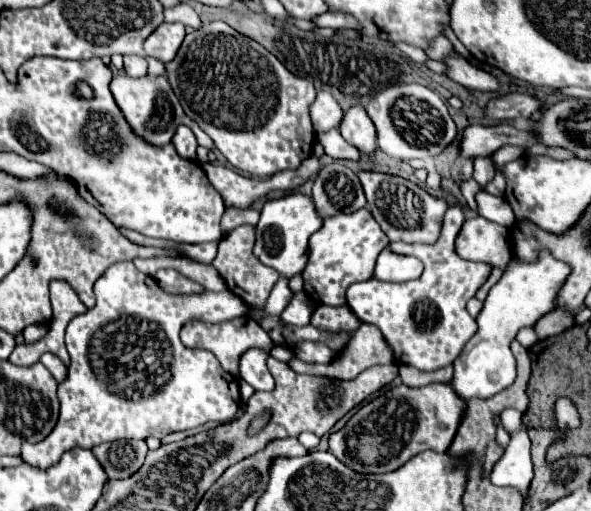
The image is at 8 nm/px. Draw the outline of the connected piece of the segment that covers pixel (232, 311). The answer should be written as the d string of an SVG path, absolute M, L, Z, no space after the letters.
M126 261L126 263L114 263L112 267L106 269L106 273L94 283L94 291L98 295L98 303L94 305L94 309L88 309L82 317L74 317L74 321L70 321L70 325L66 327L66 347L68 347L68 353L70 353L70 373L68 373L68 379L64 383L58 385L58 399L60 399L60 419L54 427L54 431L40 443L24 443L22 445L22 459L34 467L40 467L40 469L48 469L50 465L54 465L56 461L60 461L62 453L74 449L74 447L82 447L82 449L92 449L94 445L100 445L100 443L106 443L106 441L116 441L116 439L146 439L146 437L158 437L162 439L164 435L168 433L174 433L174 431L184 431L184 429L192 429L192 427L198 427L198 425L204 425L206 421L218 421L218 423L226 423L230 421L238 407L240 407L240 391L238 391L238 379L234 375L230 375L228 371L222 369L222 365L218 363L218 359L214 355L210 355L208 351L202 351L202 349L188 349L180 343L180 329L186 321L204 321L212 324L222 323L231 320L236 317L242 317L246 315L248 311L248 305L238 297L234 295L232 291L224 289L220 293L214 293L214 291L202 291L202 293L192 293L192 295L170 295L166 293L158 281L146 273L140 273L132 261Z

